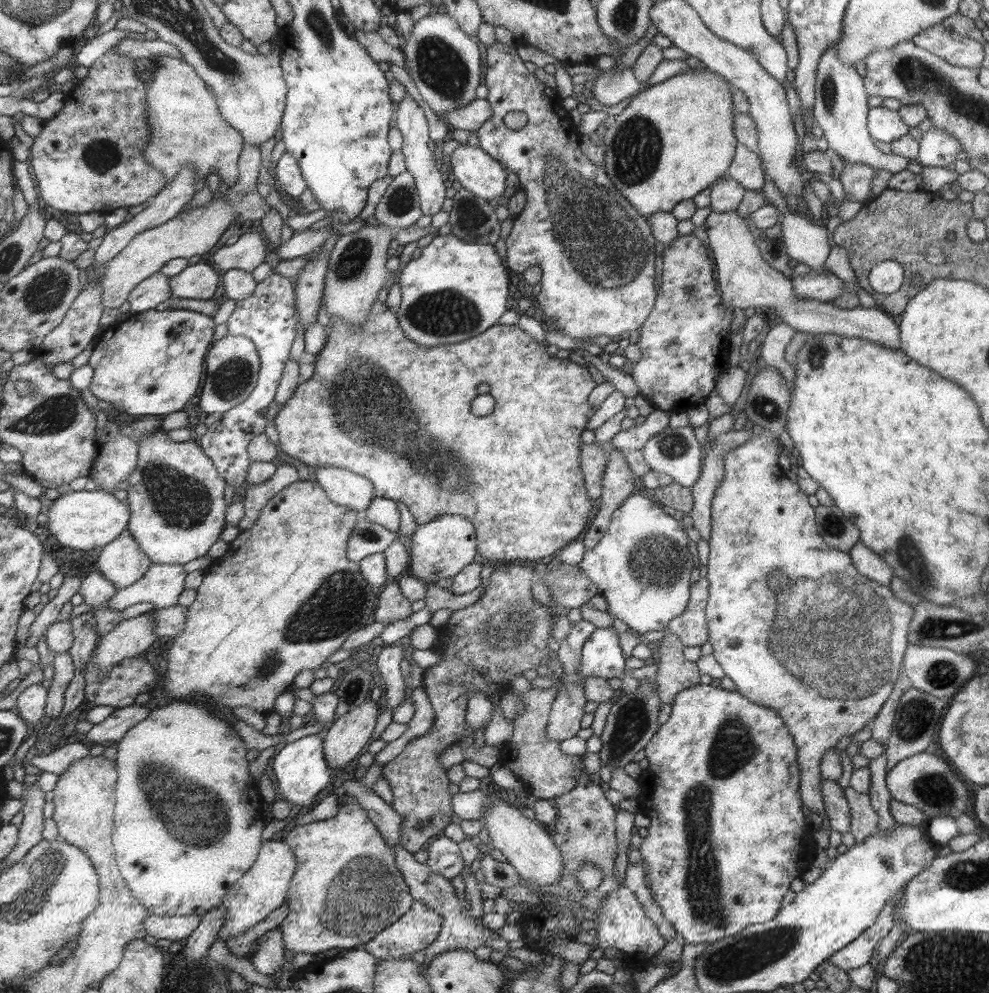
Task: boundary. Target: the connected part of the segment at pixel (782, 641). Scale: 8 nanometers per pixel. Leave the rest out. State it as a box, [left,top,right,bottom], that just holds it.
[706,429,913,817]

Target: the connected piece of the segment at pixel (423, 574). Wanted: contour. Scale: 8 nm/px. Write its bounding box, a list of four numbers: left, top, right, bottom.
[410,514,478,583]

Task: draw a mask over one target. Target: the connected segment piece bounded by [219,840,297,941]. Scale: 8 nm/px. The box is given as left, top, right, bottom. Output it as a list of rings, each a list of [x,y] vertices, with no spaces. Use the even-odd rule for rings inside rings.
[[[266,841],[260,856],[244,877],[226,893],[221,906],[226,908],[224,925],[221,926],[219,939],[226,941],[237,934],[242,934],[262,922],[271,912],[288,902],[289,886],[297,870],[297,855],[293,847],[284,841]]]

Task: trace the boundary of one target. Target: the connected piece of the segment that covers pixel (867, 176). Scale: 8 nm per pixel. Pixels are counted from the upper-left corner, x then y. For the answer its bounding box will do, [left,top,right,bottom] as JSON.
[834,163,877,209]

